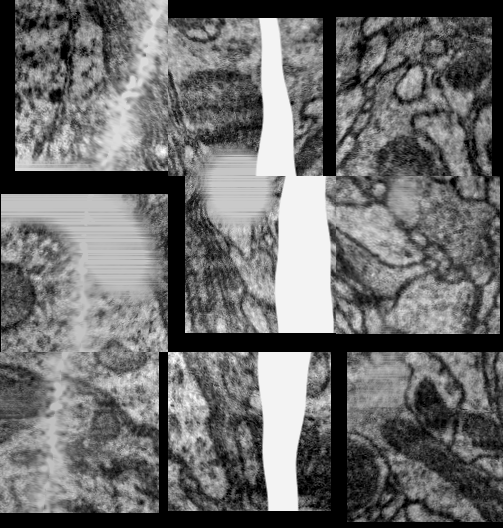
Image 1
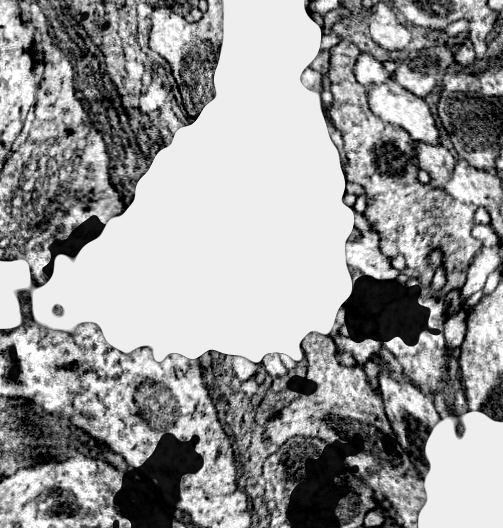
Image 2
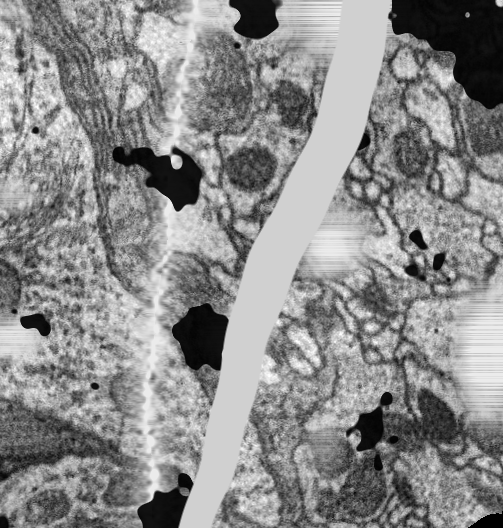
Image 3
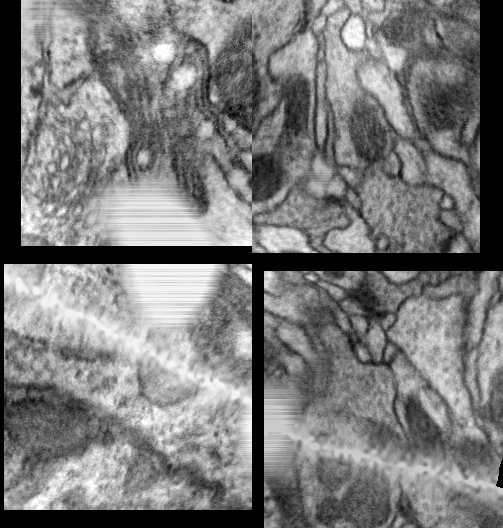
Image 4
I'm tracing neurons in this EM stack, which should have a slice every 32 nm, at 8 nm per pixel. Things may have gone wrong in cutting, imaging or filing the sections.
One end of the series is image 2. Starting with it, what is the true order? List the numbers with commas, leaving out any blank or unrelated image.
2, 3, 4, 1

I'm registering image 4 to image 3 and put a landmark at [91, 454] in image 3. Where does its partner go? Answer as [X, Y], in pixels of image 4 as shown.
[112, 445]

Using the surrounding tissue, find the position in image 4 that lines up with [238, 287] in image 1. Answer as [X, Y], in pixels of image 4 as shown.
[272, 322]

